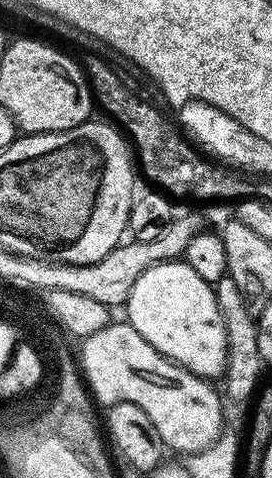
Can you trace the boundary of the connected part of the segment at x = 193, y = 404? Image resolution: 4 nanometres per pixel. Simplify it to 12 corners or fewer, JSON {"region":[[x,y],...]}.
{"region":[[130,323],[82,338],[103,407],[141,407],[168,450],[225,432],[221,393]]}

